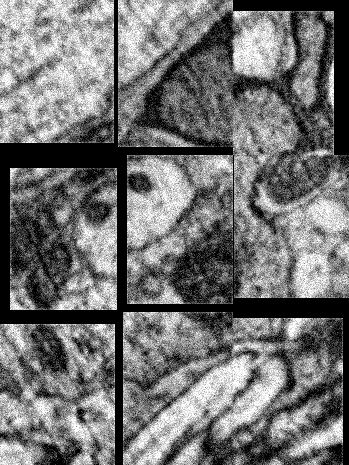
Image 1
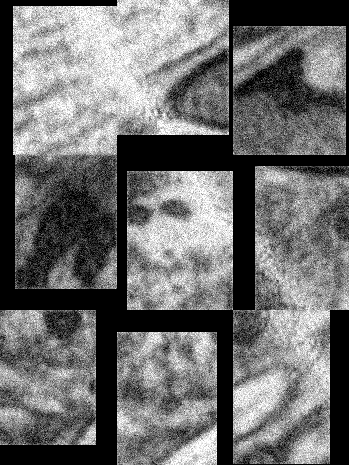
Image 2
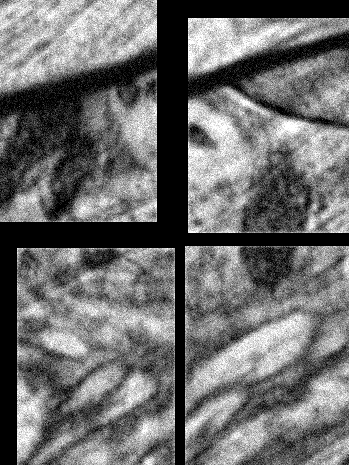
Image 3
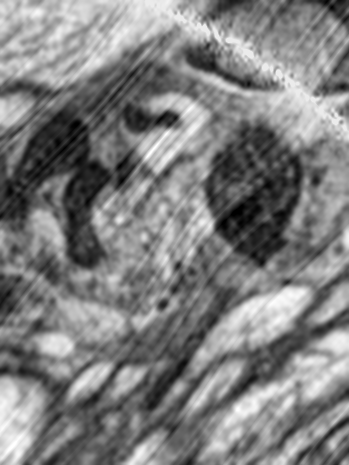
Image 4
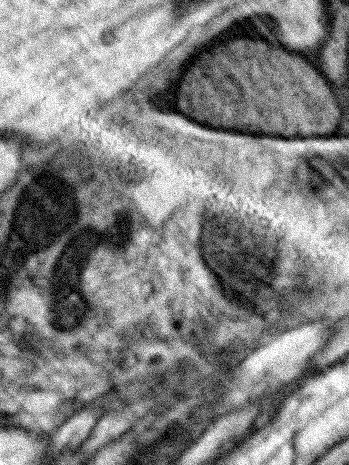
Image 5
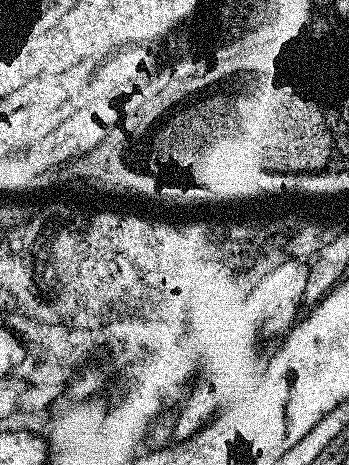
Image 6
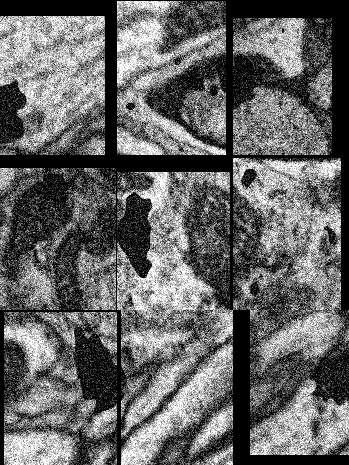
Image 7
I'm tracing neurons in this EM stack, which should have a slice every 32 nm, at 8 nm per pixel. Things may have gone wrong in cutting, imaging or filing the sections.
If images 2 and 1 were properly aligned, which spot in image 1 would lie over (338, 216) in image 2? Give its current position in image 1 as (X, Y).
(273, 180)

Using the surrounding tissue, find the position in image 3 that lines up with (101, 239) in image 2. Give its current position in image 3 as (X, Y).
(79, 162)

